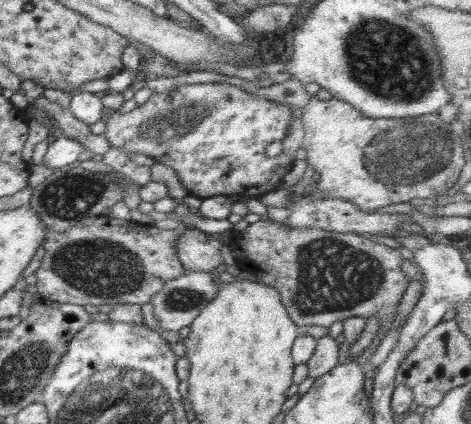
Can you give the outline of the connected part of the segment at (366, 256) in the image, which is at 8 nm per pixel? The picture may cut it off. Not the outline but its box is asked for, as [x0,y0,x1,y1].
[228,218,409,374]

